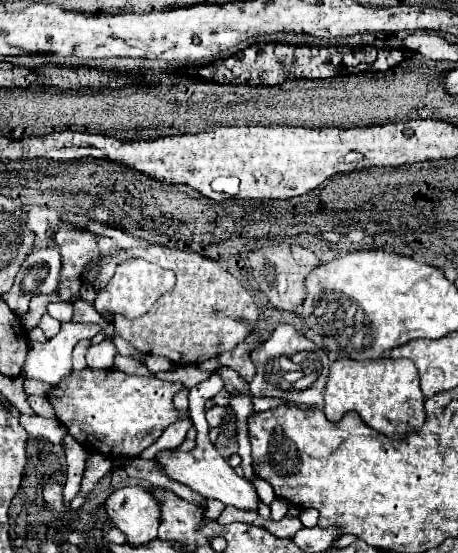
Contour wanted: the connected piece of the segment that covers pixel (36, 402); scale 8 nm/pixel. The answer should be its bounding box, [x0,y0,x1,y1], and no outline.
[27,396,55,418]

